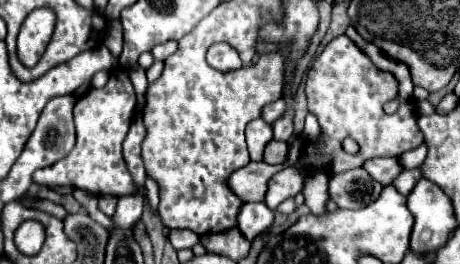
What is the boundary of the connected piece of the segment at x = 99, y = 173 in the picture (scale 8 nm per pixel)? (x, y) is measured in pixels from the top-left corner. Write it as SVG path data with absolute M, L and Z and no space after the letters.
M114 73L112 81L104 89L90 89L74 107L76 145L72 153L54 163L52 167L34 171L34 183L48 187L82 187L96 195L100 195L102 191L112 191L114 197L136 195L138 187L122 155L122 141L128 133L134 109L136 93L124 73Z

